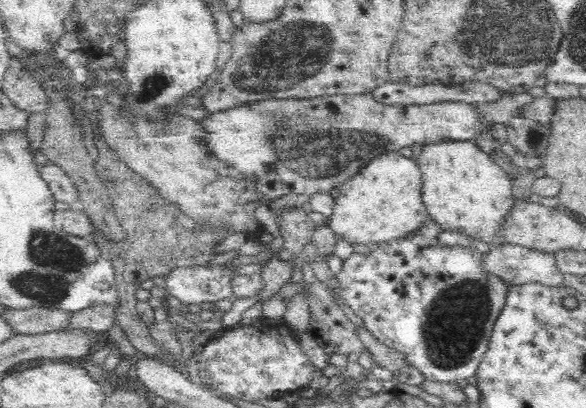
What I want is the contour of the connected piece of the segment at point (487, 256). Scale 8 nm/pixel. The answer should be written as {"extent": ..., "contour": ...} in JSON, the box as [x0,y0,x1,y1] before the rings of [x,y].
{"extent":[481,244,565,289],"contour":[[[505,244],[500,248],[491,248],[481,255],[481,270],[494,279],[499,279],[507,287],[523,287],[539,282],[550,289],[565,289],[565,275],[555,266],[552,253],[529,249],[528,247]]]}

